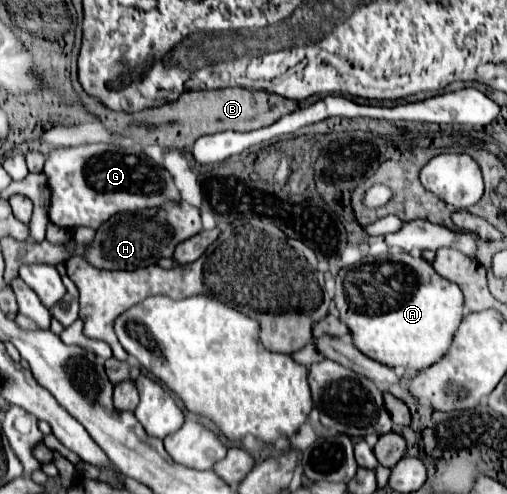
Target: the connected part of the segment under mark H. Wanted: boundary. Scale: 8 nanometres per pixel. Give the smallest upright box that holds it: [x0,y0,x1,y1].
[82,202,202,270]

